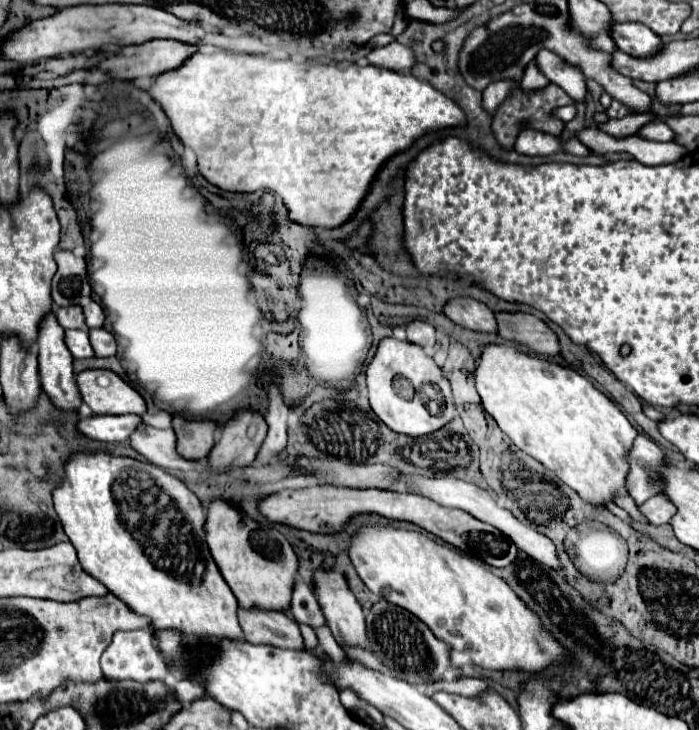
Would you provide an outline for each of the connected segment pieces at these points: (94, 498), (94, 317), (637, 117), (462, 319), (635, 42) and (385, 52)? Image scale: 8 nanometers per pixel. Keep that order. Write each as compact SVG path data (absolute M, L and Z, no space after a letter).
M78 452L64 464L64 478L54 488L54 508L62 520L64 532L78 552L82 568L100 580L110 592L124 600L134 612L152 620L152 628L178 628L186 634L188 644L194 648L200 636L224 636L242 640L238 624L238 600L230 592L218 566L214 564L206 534L204 534L204 508L186 484L150 464L130 456L114 456L106 452Z
M96 302L86 304L84 314L86 314L86 326L88 328L98 328L104 324L104 310L100 304L96 304Z
M642 112L642 114L628 114L620 120L608 120L606 124L598 124L600 130L614 134L614 136L632 136L636 134L644 124L654 120L654 112Z
M452 298L444 304L442 312L452 322L456 322L468 330L496 332L496 320L494 320L492 310L474 298Z
M614 22L610 26L610 36L620 50L632 56L652 56L662 46L662 40L658 38L658 34L634 22L626 22L626 24Z
M396 40L384 48L374 48L366 58L370 64L376 64L388 70L410 70L416 64L416 54L408 46Z

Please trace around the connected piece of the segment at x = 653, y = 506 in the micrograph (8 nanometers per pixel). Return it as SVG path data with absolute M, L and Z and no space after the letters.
M662 494L652 496L650 500L646 500L646 504L640 504L638 510L644 514L644 518L650 524L668 524L670 518L674 516L674 504L670 504Z

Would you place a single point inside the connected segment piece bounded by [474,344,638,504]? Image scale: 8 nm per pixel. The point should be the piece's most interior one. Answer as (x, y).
(551, 412)

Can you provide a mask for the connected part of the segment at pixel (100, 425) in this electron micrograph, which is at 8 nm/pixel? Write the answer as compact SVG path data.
M122 414L122 416L90 416L90 418L82 418L78 428L82 434L94 438L94 440L102 440L102 442L120 442L130 438L130 434L134 432L134 428L138 424L142 424L144 418L142 416L134 416L134 414Z

